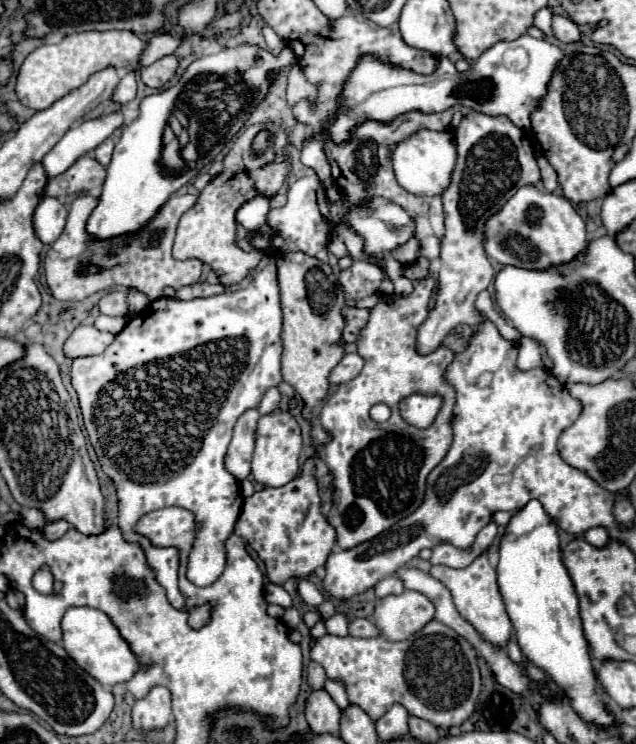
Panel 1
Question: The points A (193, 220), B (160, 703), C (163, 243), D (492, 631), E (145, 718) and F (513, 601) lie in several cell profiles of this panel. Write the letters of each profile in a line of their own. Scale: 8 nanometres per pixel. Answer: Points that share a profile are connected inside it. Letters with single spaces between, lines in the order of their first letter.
A
B E
C
D
F

